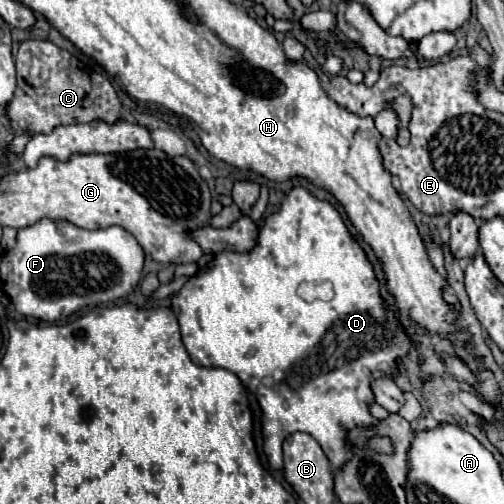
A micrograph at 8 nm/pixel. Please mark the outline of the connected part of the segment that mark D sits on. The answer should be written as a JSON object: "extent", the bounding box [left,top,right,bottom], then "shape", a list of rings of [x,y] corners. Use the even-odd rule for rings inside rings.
{"extent":[171,186,417,470],"shape":[[[295,186],[291,188],[291,192],[285,196],[281,208],[277,212],[273,212],[271,216],[267,216],[263,220],[263,224],[259,226],[259,232],[257,232],[257,242],[255,246],[241,254],[241,252],[217,252],[213,256],[213,260],[209,262],[209,266],[199,272],[199,276],[191,276],[185,286],[171,298],[171,306],[175,310],[175,314],[179,316],[179,326],[183,330],[183,344],[191,356],[191,360],[199,366],[205,366],[205,368],[225,368],[229,372],[233,372],[251,392],[257,394],[259,398],[259,404],[261,404],[261,410],[263,410],[263,442],[265,442],[265,454],[269,458],[269,466],[273,470],[281,470],[283,468],[283,450],[281,450],[281,444],[287,436],[291,436],[293,432],[307,432],[311,434],[323,448],[323,452],[329,456],[331,460],[331,466],[335,470],[341,470],[351,458],[353,458],[353,452],[355,452],[355,444],[349,440],[349,432],[353,432],[355,428],[375,428],[379,426],[379,420],[371,416],[369,412],[369,406],[375,402],[375,394],[373,394],[373,382],[375,380],[381,380],[381,378],[397,378],[399,376],[399,370],[395,366],[395,360],[399,360],[401,356],[409,354],[411,348],[417,346],[415,340],[409,338],[407,334],[407,328],[405,324],[401,322],[399,314],[393,312],[391,308],[385,306],[383,302],[383,296],[381,296],[381,284],[375,276],[375,270],[371,266],[371,262],[367,260],[367,254],[365,250],[359,246],[359,242],[355,240],[355,236],[347,230],[343,218],[341,218],[341,212],[335,208],[335,204],[331,204],[329,200],[319,200],[315,198],[307,188],[303,186]],[[329,280],[333,284],[333,290],[335,290],[335,296],[331,302],[303,302],[299,296],[297,296],[297,286],[303,284],[303,282],[325,282]],[[269,376],[273,378],[273,386],[267,388],[261,384],[261,380]]]}

